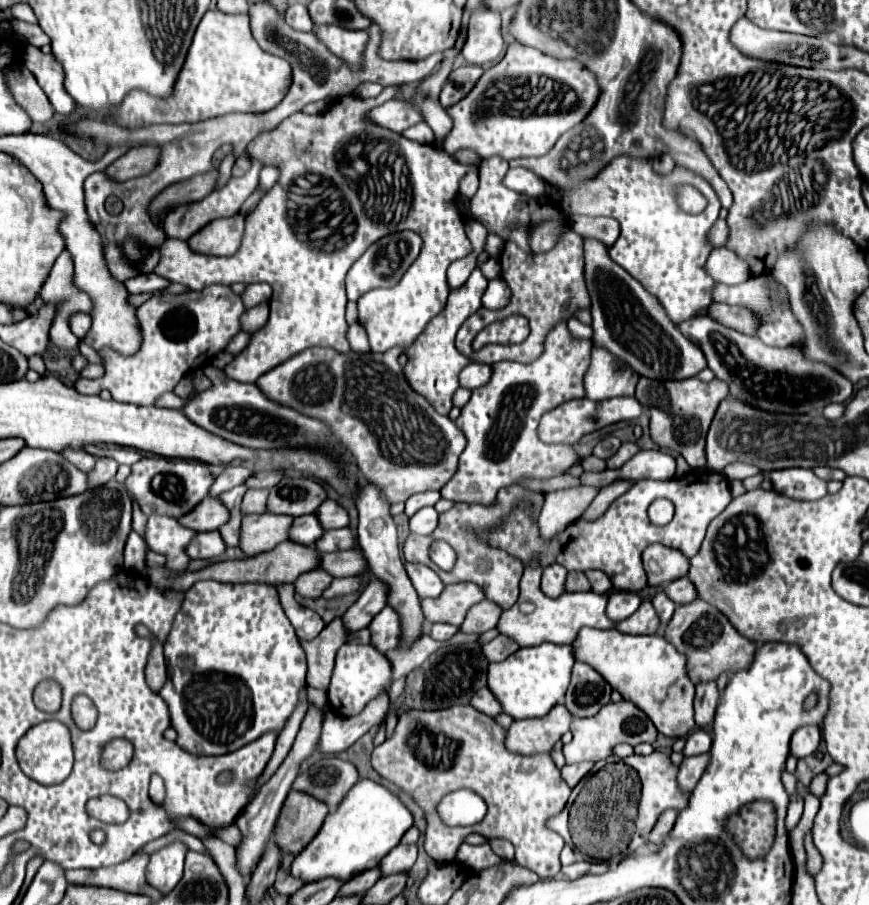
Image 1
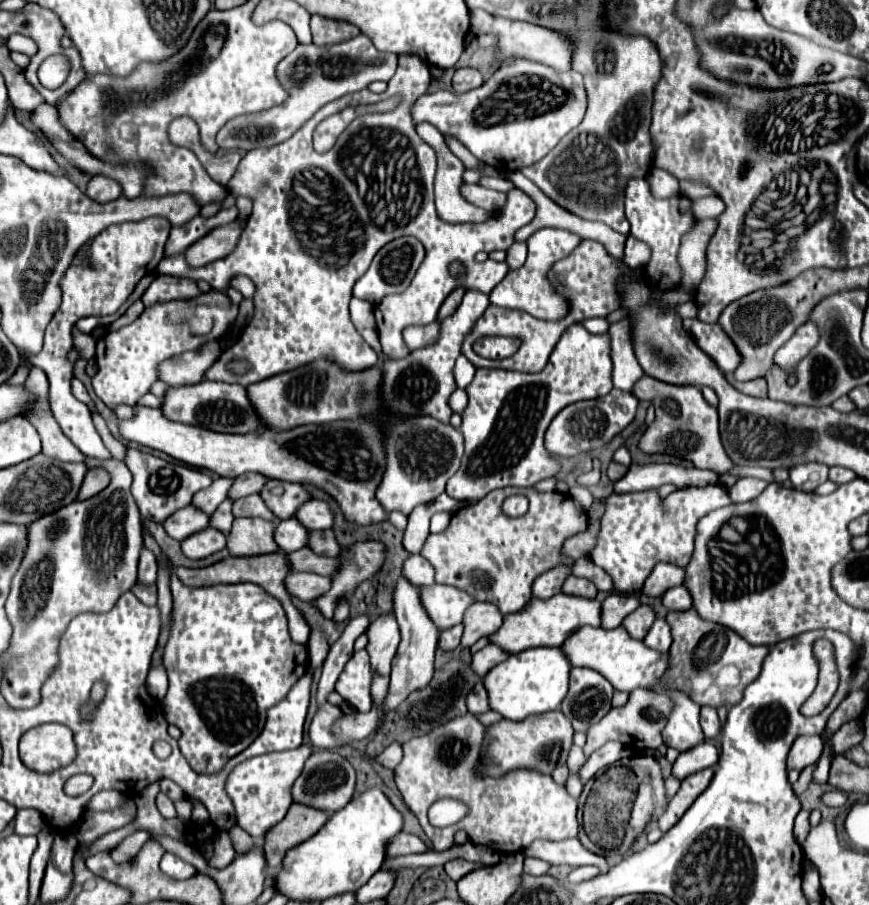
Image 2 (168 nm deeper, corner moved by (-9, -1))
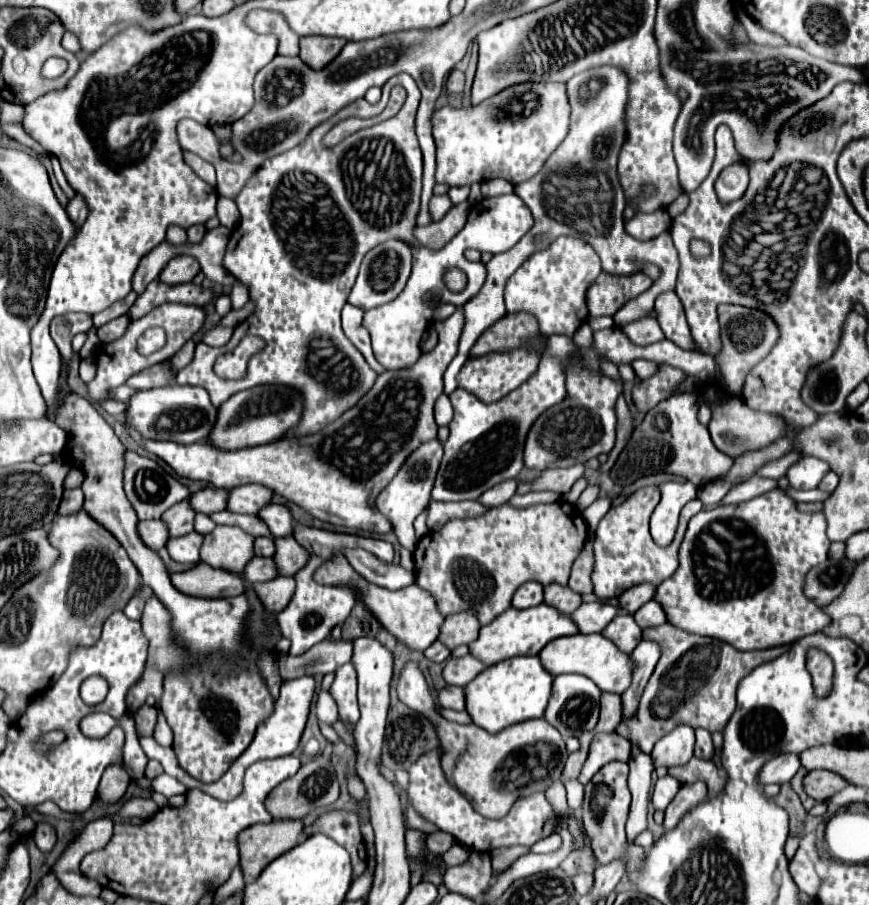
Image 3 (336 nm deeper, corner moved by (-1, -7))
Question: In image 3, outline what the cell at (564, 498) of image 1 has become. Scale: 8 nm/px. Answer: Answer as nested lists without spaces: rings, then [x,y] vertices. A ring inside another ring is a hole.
[[[545,603],[531,609],[507,609],[499,617],[495,617],[495,621],[479,629],[479,637],[469,643],[469,653],[489,667],[515,655],[537,655],[549,641],[575,633],[577,633],[575,623],[567,615],[559,613],[557,609]]]

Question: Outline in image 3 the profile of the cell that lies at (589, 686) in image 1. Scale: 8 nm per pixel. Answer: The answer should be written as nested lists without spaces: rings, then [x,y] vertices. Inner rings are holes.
[[[557,675],[553,679],[553,691],[549,705],[545,709],[545,719],[567,739],[567,737],[579,737],[583,733],[589,733],[595,729],[599,719],[599,687],[589,681],[583,675]]]

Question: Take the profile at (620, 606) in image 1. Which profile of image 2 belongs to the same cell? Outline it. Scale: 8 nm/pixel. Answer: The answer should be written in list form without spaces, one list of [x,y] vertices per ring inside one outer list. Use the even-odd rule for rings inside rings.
[[[617,593],[617,595],[609,595],[603,601],[603,629],[615,629],[623,623],[623,619],[633,613],[639,607],[639,599],[633,595],[625,595],[625,593]]]

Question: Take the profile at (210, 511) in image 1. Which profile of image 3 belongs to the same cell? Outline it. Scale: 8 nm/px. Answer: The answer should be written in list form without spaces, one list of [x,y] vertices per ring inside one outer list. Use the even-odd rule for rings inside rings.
[[[139,521],[137,533],[139,533],[141,541],[145,543],[145,547],[155,549],[155,551],[165,547],[165,543],[169,539],[169,533],[167,533],[167,527],[163,525],[163,521]]]

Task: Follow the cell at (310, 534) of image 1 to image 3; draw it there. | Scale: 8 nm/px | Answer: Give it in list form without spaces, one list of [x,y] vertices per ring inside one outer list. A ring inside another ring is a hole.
[[[257,537],[257,539],[255,539],[255,555],[273,557],[273,553],[275,553],[275,543],[273,543],[273,539],[269,539],[269,537]]]

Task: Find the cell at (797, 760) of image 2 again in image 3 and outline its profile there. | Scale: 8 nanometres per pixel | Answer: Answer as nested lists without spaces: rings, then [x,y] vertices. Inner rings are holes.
[[[781,753],[781,755],[775,755],[773,759],[767,761],[767,765],[763,765],[763,769],[759,771],[759,783],[761,785],[767,785],[767,783],[777,783],[777,785],[783,785],[787,781],[791,781],[791,777],[797,773],[799,769],[799,757],[797,755],[791,755],[791,753]]]

